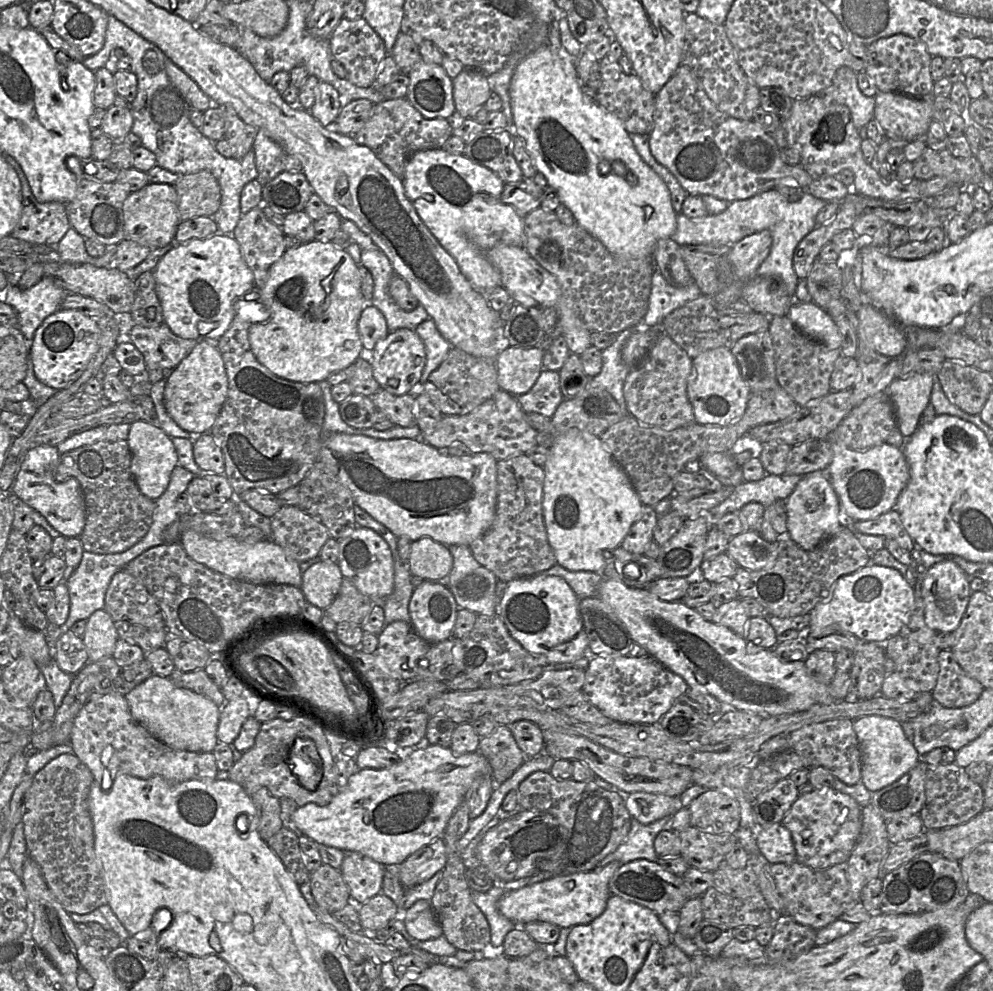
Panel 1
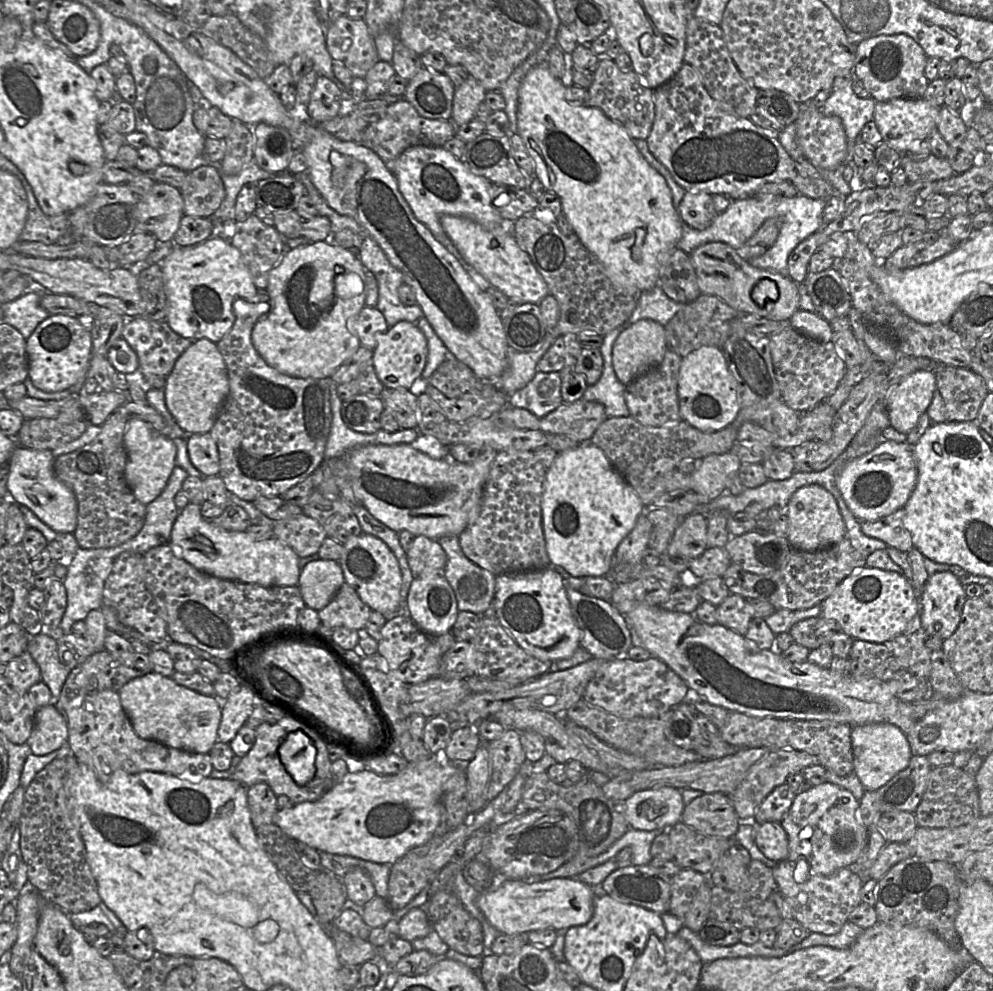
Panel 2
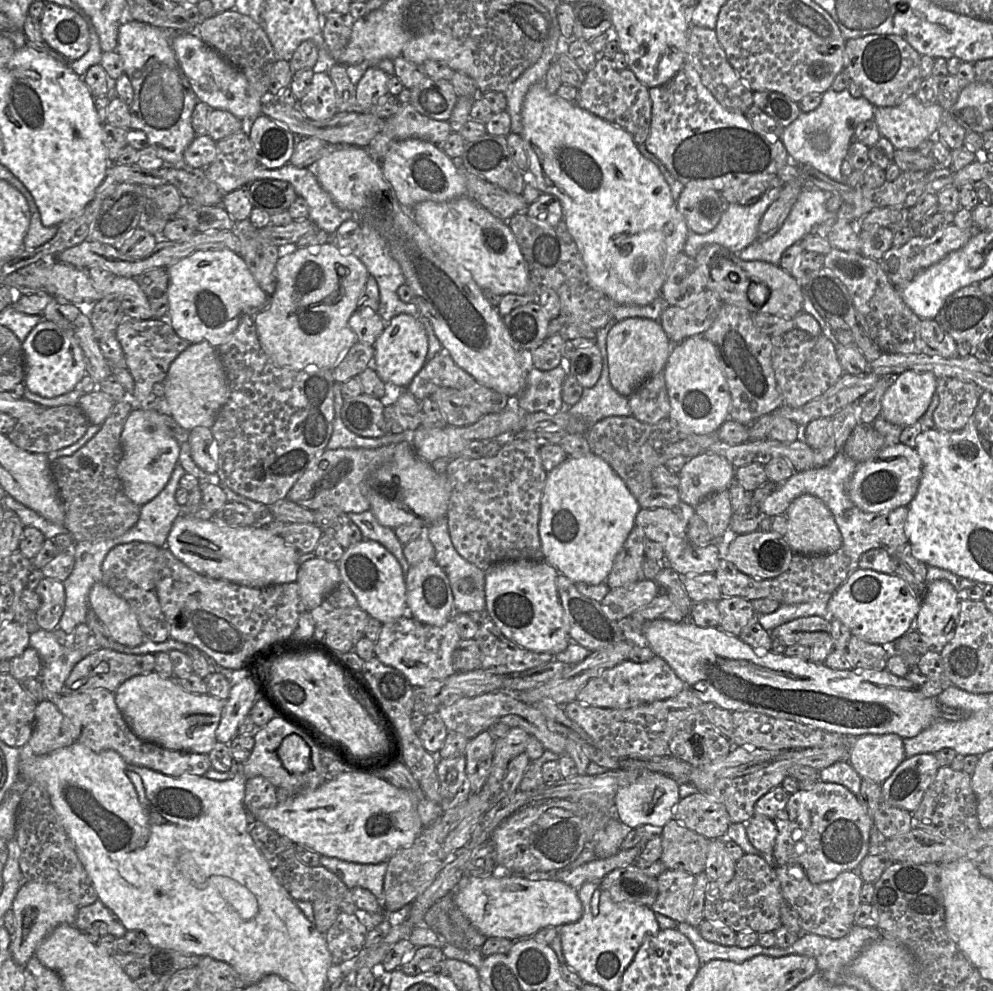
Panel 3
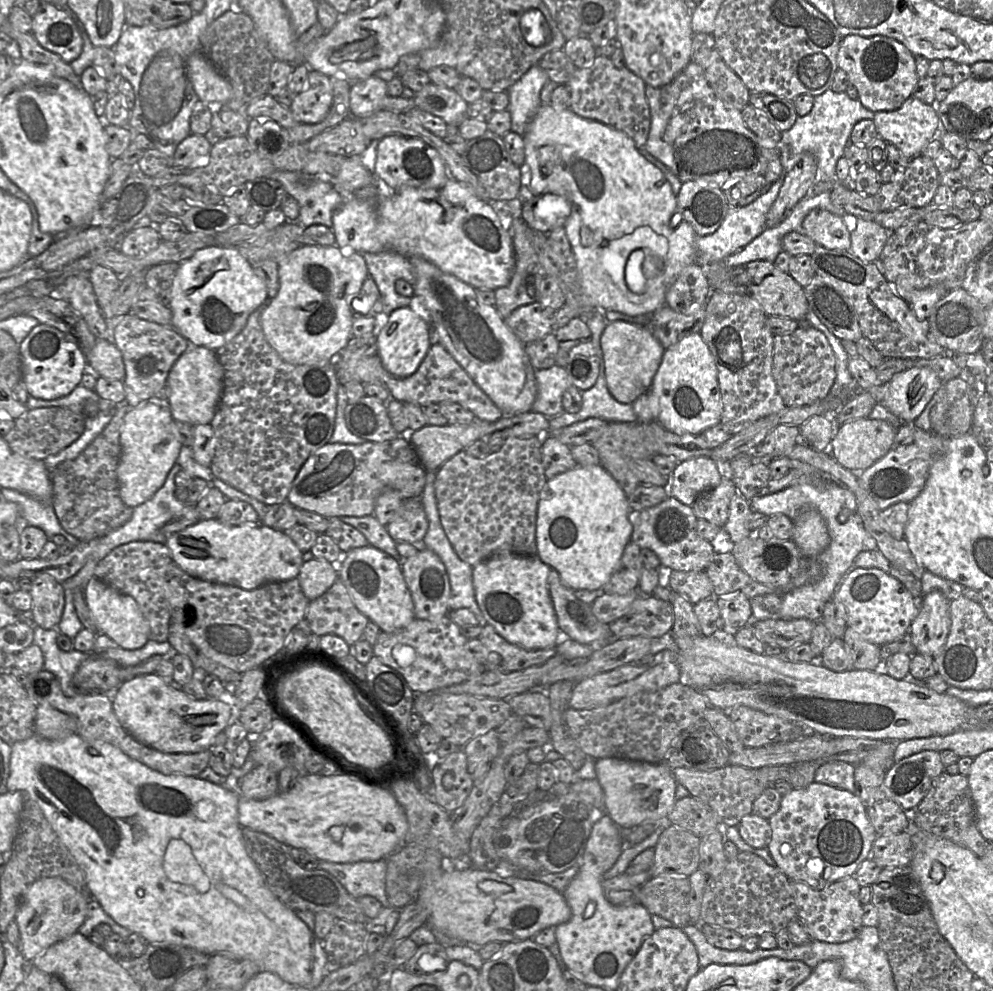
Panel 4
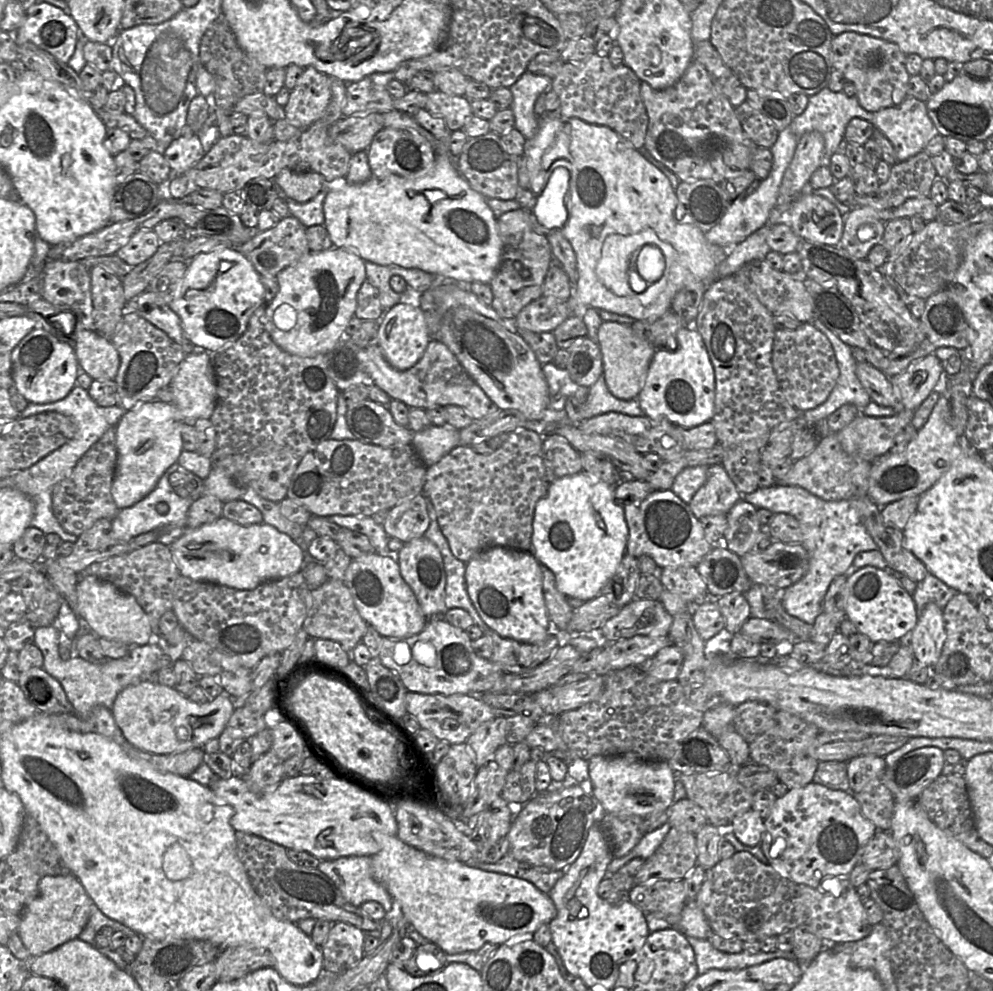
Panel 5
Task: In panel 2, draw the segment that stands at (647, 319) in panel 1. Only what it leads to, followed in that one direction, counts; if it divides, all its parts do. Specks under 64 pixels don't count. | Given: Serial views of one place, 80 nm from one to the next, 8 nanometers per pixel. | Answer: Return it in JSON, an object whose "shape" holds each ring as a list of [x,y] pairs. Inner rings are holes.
{"shape":[[[656,285],[650,290],[642,291],[633,313],[622,324],[623,330],[640,319],[651,319],[665,327],[685,305],[686,303],[679,303],[669,298],[661,286]]]}

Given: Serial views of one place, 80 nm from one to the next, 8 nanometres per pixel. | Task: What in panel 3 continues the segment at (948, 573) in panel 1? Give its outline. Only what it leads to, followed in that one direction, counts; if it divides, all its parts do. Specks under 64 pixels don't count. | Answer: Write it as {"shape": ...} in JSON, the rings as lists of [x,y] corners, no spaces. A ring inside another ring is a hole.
{"shape":[[[944,579],[926,584],[920,610],[910,631],[925,636],[930,650],[940,652],[953,638],[960,611],[960,594]]]}

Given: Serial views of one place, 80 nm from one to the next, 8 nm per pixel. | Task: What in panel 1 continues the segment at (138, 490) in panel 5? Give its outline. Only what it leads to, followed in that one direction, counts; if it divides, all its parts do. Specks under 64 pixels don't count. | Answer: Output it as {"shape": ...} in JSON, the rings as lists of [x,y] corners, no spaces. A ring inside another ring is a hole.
{"shape":[[[144,421],[130,425],[128,445],[132,454],[131,472],[143,495],[157,500],[167,489],[171,473],[177,466],[177,452],[171,438],[159,427]]]}

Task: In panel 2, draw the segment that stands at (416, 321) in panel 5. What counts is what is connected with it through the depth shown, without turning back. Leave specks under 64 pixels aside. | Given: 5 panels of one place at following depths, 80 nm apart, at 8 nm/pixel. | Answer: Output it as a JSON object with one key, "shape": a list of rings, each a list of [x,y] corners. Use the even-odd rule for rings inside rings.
{"shape":[[[400,321],[378,337],[377,346],[373,350],[372,365],[385,390],[415,389],[420,385],[427,355],[426,337],[416,323]]]}

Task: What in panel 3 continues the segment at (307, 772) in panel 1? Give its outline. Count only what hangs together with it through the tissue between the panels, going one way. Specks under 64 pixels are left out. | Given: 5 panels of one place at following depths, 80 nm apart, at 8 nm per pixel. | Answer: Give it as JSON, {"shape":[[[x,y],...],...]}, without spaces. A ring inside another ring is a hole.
{"shape":[[[297,734],[286,736],[277,750],[282,765],[293,774],[301,774],[308,770],[311,753],[311,746]]]}

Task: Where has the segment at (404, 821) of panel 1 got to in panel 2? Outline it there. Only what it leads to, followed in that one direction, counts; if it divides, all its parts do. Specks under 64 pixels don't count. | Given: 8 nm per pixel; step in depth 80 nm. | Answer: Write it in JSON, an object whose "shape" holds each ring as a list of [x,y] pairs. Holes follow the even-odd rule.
{"shape":[[[439,750],[426,759],[408,762],[402,771],[394,775],[378,775],[367,770],[348,772],[319,800],[278,810],[273,824],[293,840],[317,851],[392,865],[410,849],[427,843],[434,836],[441,822],[443,785],[459,766],[463,765],[453,763],[446,758],[444,750]]]}

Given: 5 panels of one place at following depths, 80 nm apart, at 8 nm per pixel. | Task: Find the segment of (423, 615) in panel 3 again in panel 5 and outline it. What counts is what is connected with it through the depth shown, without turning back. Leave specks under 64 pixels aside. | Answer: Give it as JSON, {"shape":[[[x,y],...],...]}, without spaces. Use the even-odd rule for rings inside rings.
{"shape":[[[426,537],[404,543],[397,554],[400,574],[412,589],[422,612],[427,617],[443,616],[448,610],[445,605],[446,573],[442,555],[437,546]]]}

